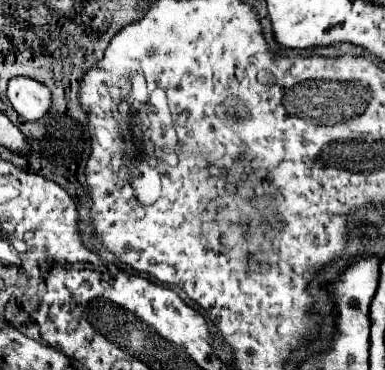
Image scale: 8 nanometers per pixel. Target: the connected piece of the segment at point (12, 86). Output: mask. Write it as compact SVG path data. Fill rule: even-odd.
M15 76L9 80L7 98L13 104L15 112L25 120L43 118L51 106L49 88L27 76Z

